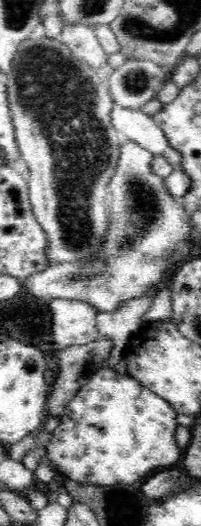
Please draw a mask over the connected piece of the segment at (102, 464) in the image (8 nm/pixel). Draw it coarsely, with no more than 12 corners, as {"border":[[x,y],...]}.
{"border":[[102,362],[46,446],[79,484],[183,458],[177,412]]}

